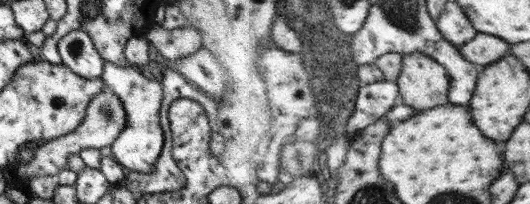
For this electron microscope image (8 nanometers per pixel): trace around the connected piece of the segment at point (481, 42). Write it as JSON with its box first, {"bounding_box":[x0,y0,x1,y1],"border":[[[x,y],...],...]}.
{"bounding_box":[462,33,511,68],"border":[[[480,33],[462,48],[463,56],[473,64],[485,68],[495,64],[511,53],[511,45],[498,36]]]}

